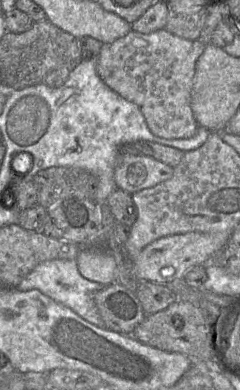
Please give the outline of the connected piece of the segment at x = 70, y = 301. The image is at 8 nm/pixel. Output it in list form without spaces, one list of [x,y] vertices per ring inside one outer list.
[[[54,259],[37,265],[18,285],[20,291],[36,289],[54,301],[73,310],[86,321],[105,328],[104,321],[94,302],[94,294],[103,289],[104,285],[84,278],[77,267],[76,259]]]

